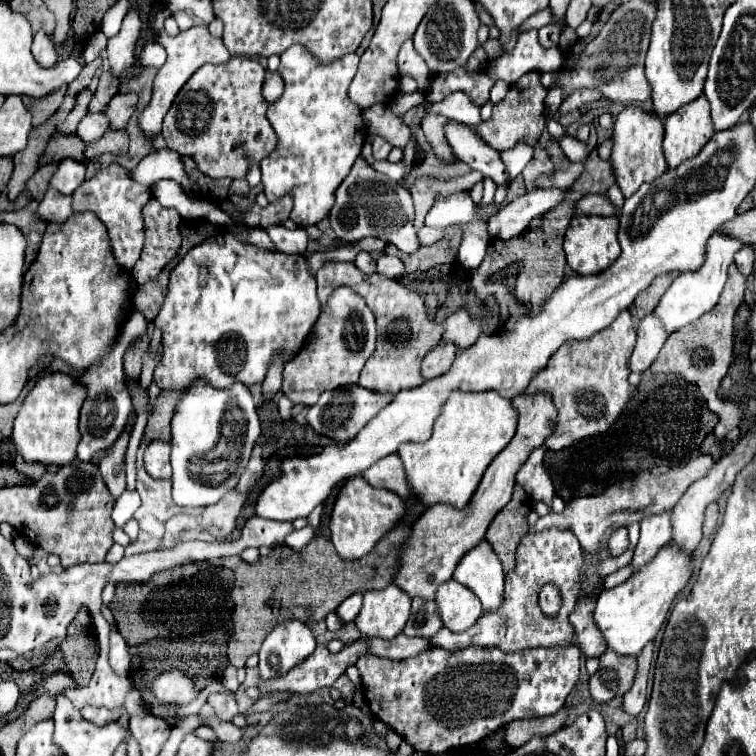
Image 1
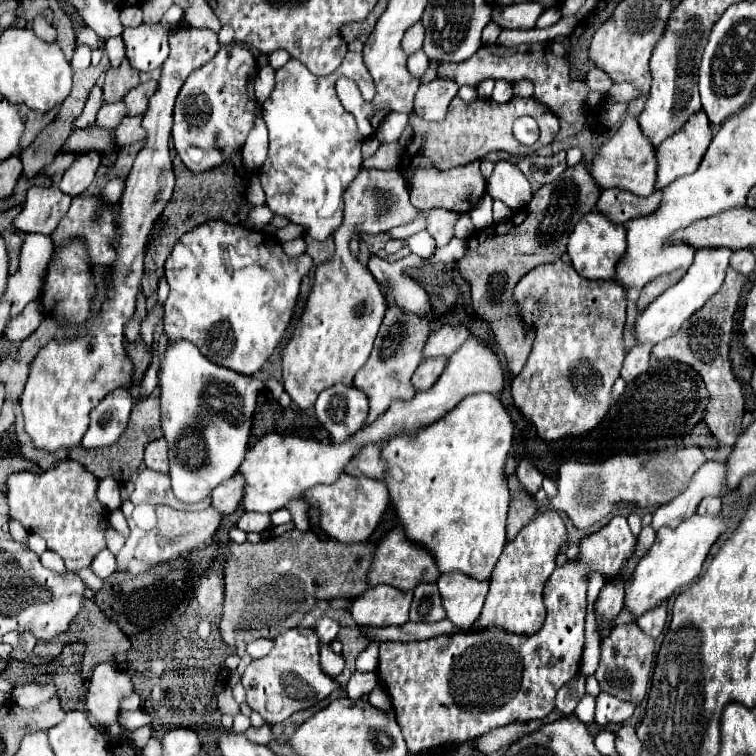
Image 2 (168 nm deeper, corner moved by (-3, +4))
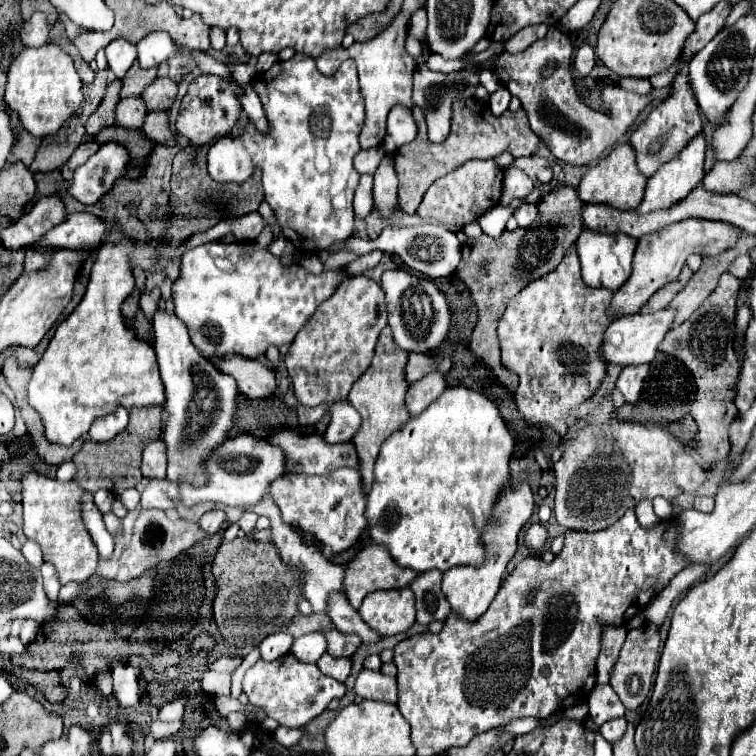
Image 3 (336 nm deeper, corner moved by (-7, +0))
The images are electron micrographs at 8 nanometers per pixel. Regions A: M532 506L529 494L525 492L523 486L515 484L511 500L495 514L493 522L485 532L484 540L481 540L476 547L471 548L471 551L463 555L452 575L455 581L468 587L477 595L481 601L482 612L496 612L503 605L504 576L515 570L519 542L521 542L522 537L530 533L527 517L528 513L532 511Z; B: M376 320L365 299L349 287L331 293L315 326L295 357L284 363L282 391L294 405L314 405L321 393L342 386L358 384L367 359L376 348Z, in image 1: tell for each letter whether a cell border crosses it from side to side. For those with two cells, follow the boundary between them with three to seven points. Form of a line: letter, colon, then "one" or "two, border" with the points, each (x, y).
A: two, border (484, 539), (500, 562), (504, 575)
B: one

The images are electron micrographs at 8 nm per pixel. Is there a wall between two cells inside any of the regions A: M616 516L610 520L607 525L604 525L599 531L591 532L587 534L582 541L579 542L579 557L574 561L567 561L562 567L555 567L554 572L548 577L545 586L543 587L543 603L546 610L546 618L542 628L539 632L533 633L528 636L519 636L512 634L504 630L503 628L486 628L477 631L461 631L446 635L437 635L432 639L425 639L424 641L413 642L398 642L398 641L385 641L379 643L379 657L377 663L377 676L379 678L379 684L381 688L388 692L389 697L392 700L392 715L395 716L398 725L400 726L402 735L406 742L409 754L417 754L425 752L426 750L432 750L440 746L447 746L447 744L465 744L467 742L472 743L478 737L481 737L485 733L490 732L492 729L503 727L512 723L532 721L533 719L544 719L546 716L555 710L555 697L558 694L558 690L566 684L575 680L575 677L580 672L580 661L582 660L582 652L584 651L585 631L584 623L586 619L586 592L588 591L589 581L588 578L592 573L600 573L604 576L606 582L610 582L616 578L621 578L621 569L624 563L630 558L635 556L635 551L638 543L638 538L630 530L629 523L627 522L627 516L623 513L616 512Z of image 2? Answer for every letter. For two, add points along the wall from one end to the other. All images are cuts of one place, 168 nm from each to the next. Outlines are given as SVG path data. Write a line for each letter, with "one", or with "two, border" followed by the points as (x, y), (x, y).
A: one

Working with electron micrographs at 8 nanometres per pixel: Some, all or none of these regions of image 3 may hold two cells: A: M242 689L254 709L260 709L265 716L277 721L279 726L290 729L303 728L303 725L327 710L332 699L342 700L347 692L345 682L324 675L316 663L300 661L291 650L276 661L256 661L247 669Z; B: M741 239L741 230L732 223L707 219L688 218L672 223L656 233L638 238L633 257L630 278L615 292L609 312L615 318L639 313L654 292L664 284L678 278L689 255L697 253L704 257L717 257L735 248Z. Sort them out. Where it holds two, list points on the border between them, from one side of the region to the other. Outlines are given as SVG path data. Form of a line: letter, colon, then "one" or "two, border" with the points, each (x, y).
A: one
B: one

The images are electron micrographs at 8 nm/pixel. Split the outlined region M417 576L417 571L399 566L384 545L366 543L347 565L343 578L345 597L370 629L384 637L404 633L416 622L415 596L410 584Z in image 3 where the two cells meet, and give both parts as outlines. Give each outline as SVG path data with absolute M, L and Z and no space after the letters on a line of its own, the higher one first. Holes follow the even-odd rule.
M370 542L370 544L366 543L359 553L356 554L355 558L347 565L346 574L343 578L345 597L350 601L354 609L358 609L364 597L367 597L369 593L410 587L410 584L416 580L417 576L417 571L399 566L384 545L373 542Z
M410 587L373 591L357 611L370 629L384 637L404 633L416 622L414 592Z

